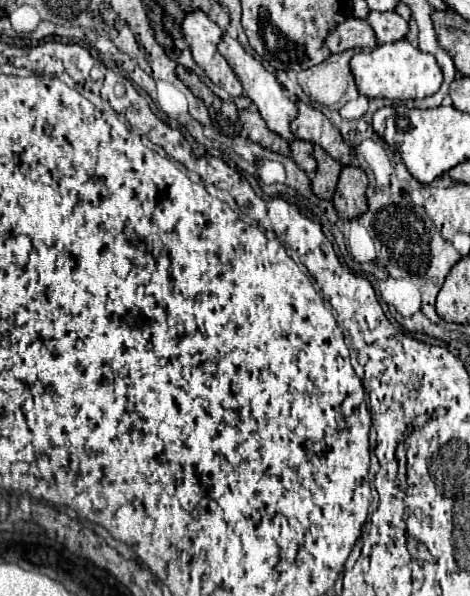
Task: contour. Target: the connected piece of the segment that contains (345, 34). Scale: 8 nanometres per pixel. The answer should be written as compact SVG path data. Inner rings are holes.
M348 18L346 22L342 22L342 26L334 30L334 34L330 34L330 38L326 38L326 46L330 48L332 54L336 54L350 48L368 50L378 46L378 42L372 26L366 20Z

